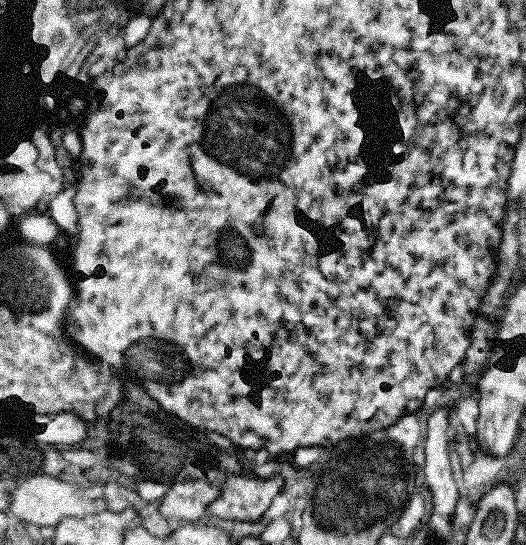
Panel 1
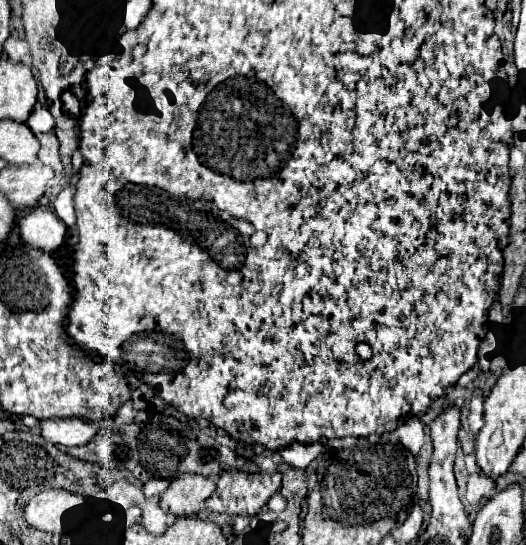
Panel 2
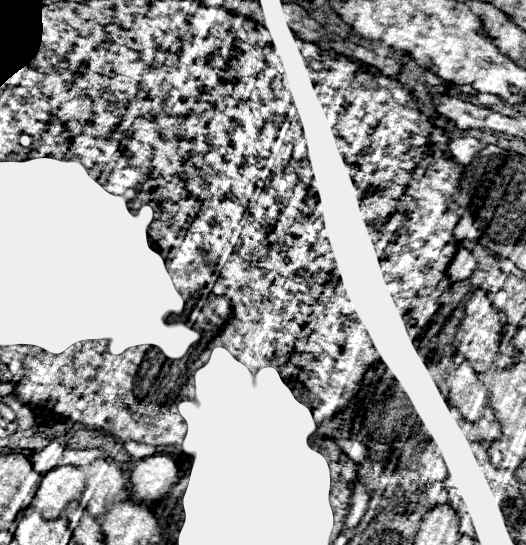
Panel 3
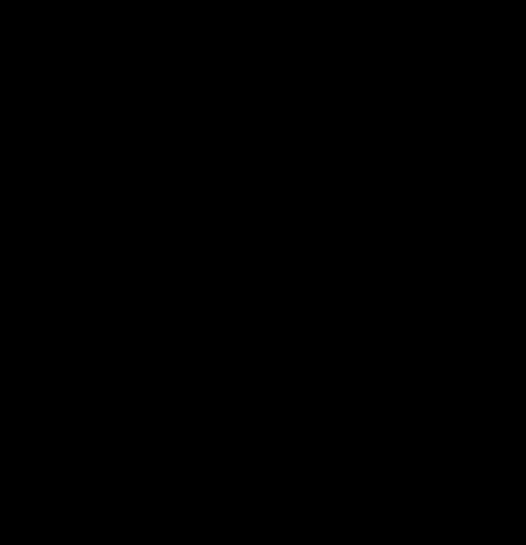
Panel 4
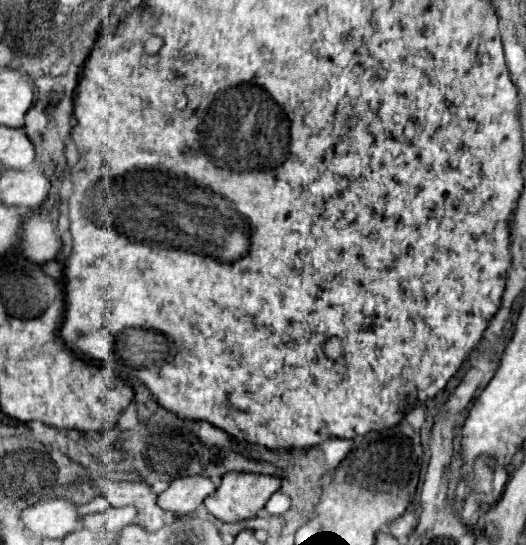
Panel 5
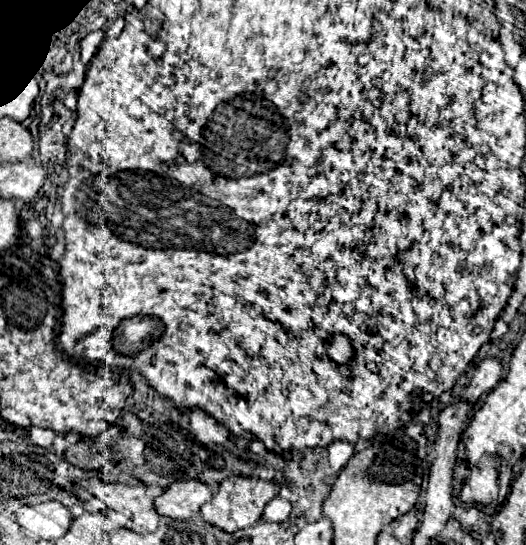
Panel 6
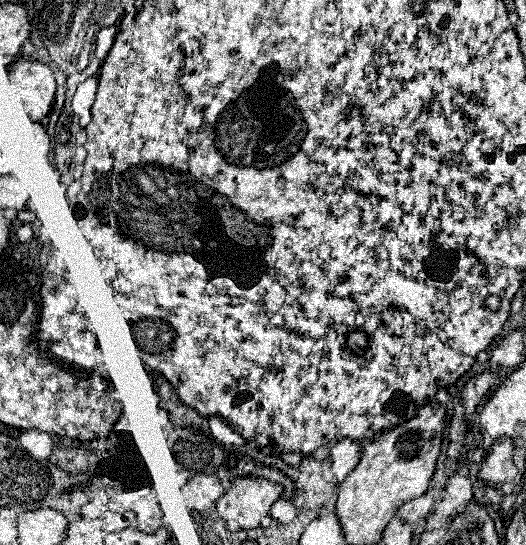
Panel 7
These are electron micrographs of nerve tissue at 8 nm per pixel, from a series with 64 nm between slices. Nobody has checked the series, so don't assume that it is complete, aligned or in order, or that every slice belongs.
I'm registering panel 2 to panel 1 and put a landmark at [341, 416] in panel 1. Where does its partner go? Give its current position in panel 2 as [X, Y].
[336, 417]

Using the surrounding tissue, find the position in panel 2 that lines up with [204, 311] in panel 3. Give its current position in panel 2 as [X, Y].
[223, 233]

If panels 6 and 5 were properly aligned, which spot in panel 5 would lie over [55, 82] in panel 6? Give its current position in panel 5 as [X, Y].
[48, 87]

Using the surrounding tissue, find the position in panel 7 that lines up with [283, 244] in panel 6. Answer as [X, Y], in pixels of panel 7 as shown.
[297, 246]

